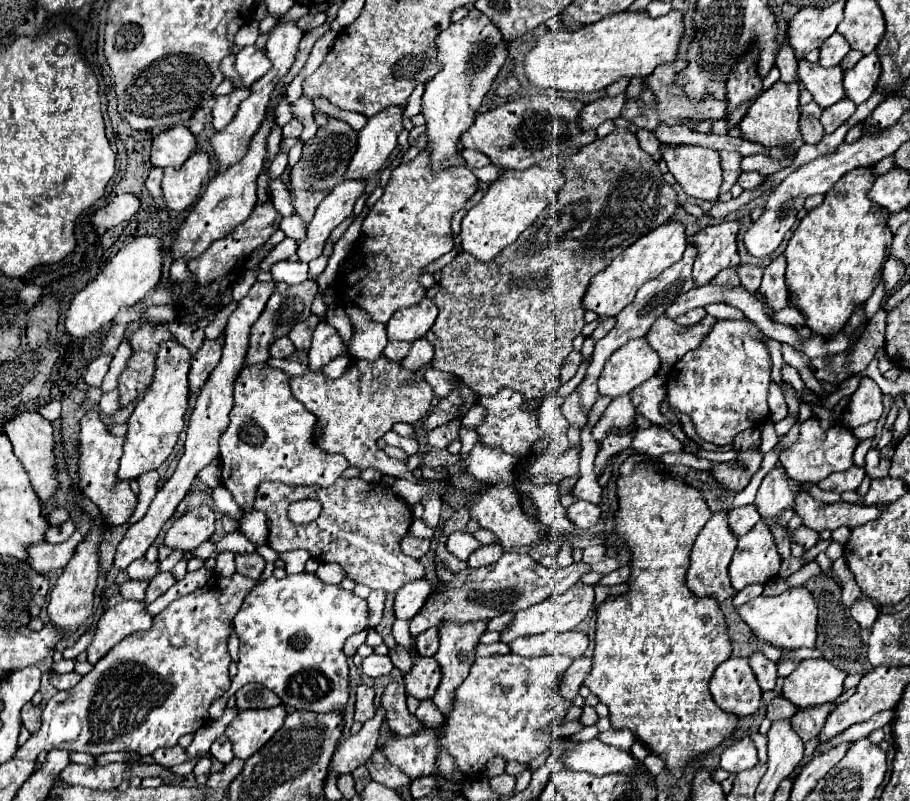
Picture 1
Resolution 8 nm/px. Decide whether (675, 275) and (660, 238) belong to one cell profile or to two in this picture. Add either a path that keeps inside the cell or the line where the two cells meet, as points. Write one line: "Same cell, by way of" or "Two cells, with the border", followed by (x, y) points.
Two cells, with the border (629, 304), (635, 300), (637, 289), (640, 289), (641, 285), (645, 284), (645, 281), (654, 280), (665, 269), (682, 260), (687, 243), (689, 243)

